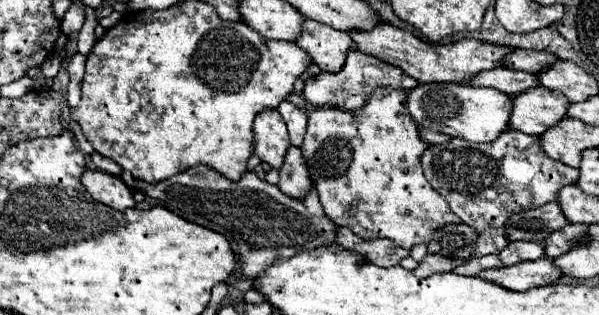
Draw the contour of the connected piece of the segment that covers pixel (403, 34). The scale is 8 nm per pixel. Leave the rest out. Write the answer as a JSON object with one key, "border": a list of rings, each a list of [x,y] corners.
{"border":[[[378,23],[372,31],[350,31],[350,37],[358,45],[362,53],[384,59],[390,65],[400,67],[406,75],[414,77],[420,83],[462,83],[470,81],[474,75],[488,71],[492,67],[504,65],[506,55],[514,51],[514,47],[498,47],[496,43],[480,43],[478,39],[460,39],[448,45],[436,45],[418,39],[410,31],[402,31],[388,23]]]}

